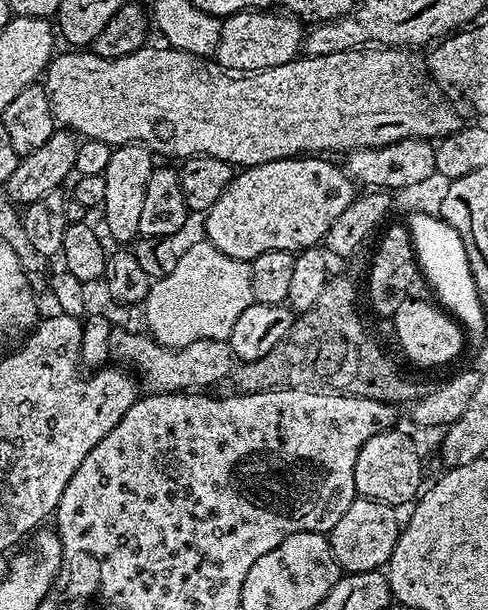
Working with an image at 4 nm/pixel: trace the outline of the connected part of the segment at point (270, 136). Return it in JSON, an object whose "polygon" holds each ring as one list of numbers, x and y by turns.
{"polygon":[[145,45,138,48,134,53,117,59,107,59,92,54,88,49,68,49,65,55,57,54,46,68,46,74,42,79,42,86,48,93,52,116,57,124,63,125,67,130,84,139,97,139,106,141,111,147,123,147,126,143,139,143,148,148,157,156,169,155,175,161,191,159,194,155,209,155,218,157,222,161,235,165,237,168,253,167,269,163,275,159,290,159,303,156,305,153,328,153,324,151,361,151,374,147,385,147,391,143,397,143,403,139,426,139,439,141,445,135,460,130,462,120,460,115,440,96,441,88,431,78,426,77,426,63,419,54,408,49,398,47,382,47,369,45,355,51,343,51,342,53,330,53,329,55,310,55,297,57,286,65,271,67,265,71,254,71,244,73,237,77,229,73,215,61,205,61,199,55,192,52,180,51,169,45,162,47,151,47]]}

